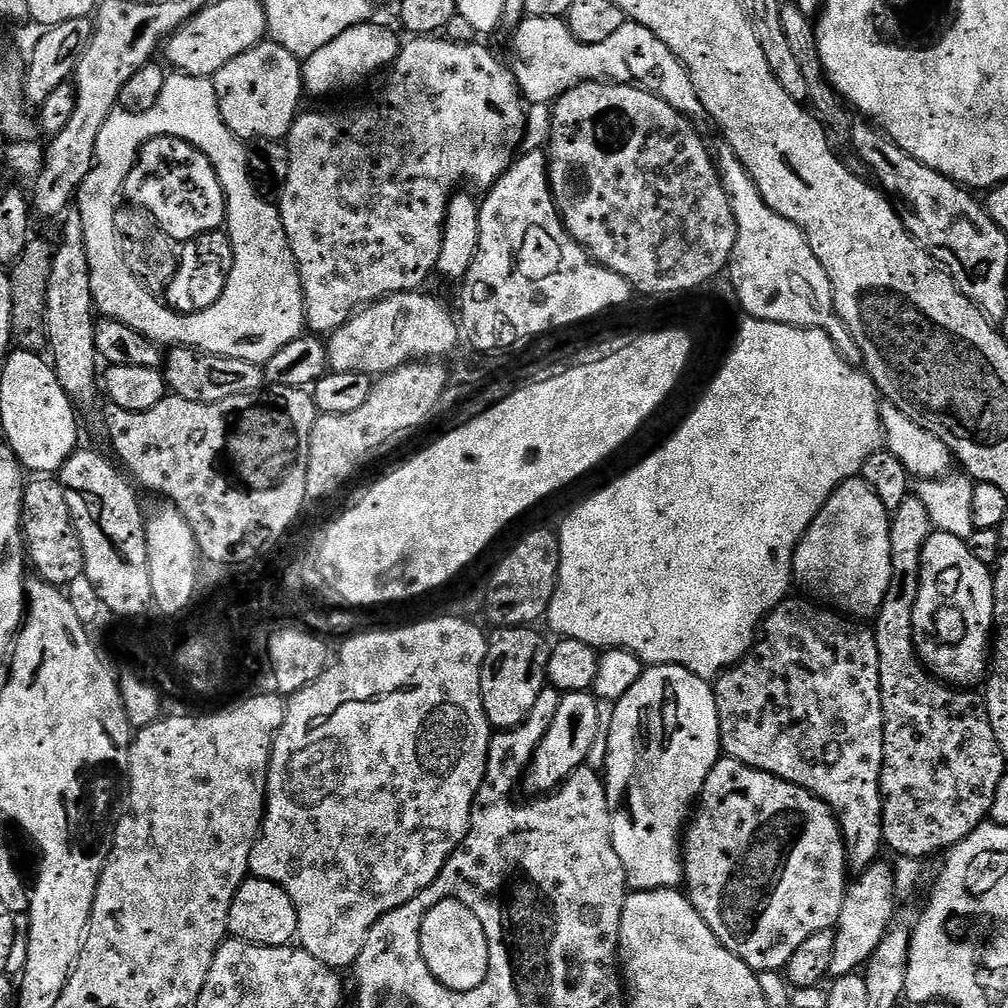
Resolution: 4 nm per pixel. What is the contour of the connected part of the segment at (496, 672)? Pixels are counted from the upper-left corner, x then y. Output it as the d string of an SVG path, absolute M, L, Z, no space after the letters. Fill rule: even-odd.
M532 626L495 629L488 636L488 649L480 671L482 706L489 724L496 730L516 728L528 717L538 694L546 686L549 641L544 641Z

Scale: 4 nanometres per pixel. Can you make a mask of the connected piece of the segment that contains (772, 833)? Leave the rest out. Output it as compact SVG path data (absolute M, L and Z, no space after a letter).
M727 758L717 760L716 765L706 778L704 789L700 791L694 815L687 825L686 835L682 840L682 859L686 895L692 901L697 914L704 919L706 926L710 926L710 930L718 938L718 942L722 946L726 946L726 950L730 950L742 962L746 962L746 966L750 966L752 971L757 974L772 972L775 968L783 969L794 954L794 950L798 950L798 946L802 946L802 942L806 942L806 938L810 938L810 934L829 931L835 925L836 919L840 917L842 902L848 894L850 883L848 853L844 851L844 836L840 832L840 824L836 820L836 815L814 794L810 794L782 778L771 776L762 770Z

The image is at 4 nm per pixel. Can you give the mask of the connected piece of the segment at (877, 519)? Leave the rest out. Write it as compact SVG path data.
M853 478L837 486L834 494L814 518L814 522L810 522L804 537L796 544L796 553L792 555L792 574L795 583L801 584L813 601L827 602L833 609L849 617L875 617L886 598L892 573L889 519L890 513L884 509L882 502L878 502L878 496L874 494L874 490L870 490L870 486L863 478Z

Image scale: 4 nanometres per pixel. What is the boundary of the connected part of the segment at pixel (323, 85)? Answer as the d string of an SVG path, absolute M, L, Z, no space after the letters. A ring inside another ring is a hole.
M365 22L346 30L338 38L334 38L334 42L322 46L322 50L318 50L303 61L304 90L309 97L311 95L328 96L331 92L340 92L343 88L352 88L355 84L362 83L367 76L374 75L375 72L381 71L380 73L383 73L385 69L395 62L396 56L400 53L402 47L401 41L396 41L396 36L390 29L379 28L378 25L372 23Z

